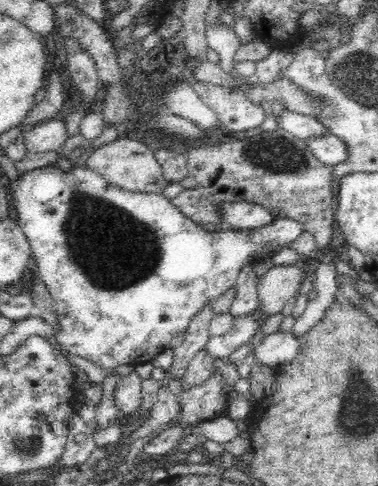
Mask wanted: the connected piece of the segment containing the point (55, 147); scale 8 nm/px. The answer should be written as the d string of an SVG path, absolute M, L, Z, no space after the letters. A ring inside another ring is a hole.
M63 114L42 122L22 134L21 141L28 149L27 153L60 151L68 138Z

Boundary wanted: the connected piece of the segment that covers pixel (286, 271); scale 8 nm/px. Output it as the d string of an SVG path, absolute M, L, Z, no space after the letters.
M271 266L271 268L261 274L259 277L259 283L257 284L257 293L259 298L260 314L266 318L274 316L274 314L282 311L284 304L298 295L298 288L300 284L304 282L306 274L304 274L304 268L298 268L298 266Z

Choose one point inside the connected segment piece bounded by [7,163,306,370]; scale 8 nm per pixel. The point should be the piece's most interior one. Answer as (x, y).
(126, 270)

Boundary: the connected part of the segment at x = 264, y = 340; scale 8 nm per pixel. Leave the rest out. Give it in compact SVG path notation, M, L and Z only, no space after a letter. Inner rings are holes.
M277 330L261 338L258 346L253 350L254 360L262 366L268 366L273 370L290 362L301 350L301 338L294 336L291 330L279 332Z

